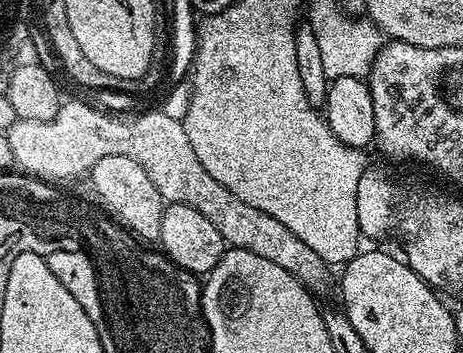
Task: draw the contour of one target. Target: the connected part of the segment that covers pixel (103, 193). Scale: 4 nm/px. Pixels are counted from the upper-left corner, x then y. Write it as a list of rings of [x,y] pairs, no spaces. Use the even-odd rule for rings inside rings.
[[[104,155],[104,159],[100,159],[90,168],[88,185],[92,193],[102,200],[103,210],[123,229],[130,230],[143,242],[157,242],[160,219],[164,215],[167,202],[163,201],[160,191],[156,191],[152,175],[148,175],[148,171],[140,163],[136,163],[136,159],[128,159],[128,155]]]

